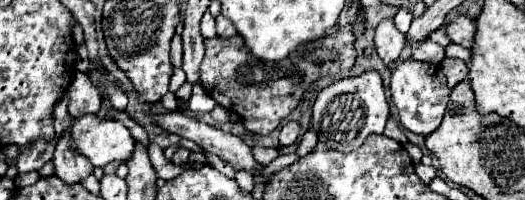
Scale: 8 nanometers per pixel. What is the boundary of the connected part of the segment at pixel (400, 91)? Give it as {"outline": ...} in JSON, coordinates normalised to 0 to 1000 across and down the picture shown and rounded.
{"outline":[[[768,295],[745,315],[745,495],[752,535],[760,545],[760,605],[771,645],[787,665],[821,665],[840,625],[840,595],[848,575],[851,515],[855,515],[855,435],[848,405],[848,375],[832,325],[790,305],[790,295]]]}

